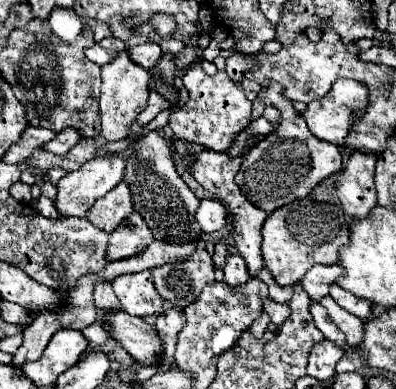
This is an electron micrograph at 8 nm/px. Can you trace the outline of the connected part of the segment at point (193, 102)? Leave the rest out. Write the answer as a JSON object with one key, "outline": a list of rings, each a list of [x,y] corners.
{"outline":[[[192,64],[182,72],[182,84],[188,90],[188,102],[186,108],[180,108],[170,116],[174,136],[186,142],[198,142],[216,152],[226,152],[232,138],[252,120],[252,102],[244,96],[242,88],[228,78],[226,72],[208,76],[200,64]]]}

